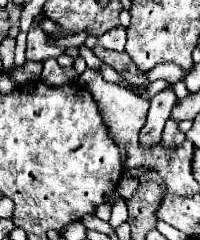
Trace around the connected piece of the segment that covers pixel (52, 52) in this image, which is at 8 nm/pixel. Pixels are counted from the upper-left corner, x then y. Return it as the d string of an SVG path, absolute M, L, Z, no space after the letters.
M32 25L28 31L28 49L26 49L26 59L28 61L46 61L50 57L60 57L64 53L62 47L48 45L46 43L46 33L42 27Z

